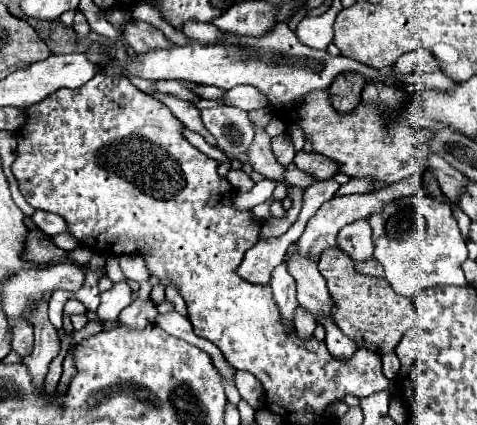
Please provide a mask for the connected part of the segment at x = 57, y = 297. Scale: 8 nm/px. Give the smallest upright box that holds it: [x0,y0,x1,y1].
[48,290,74,329]

